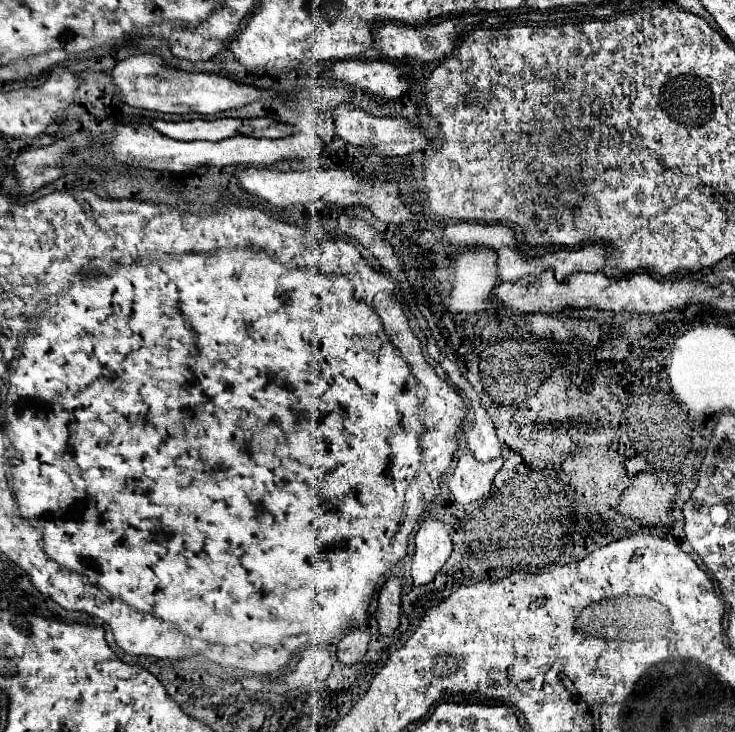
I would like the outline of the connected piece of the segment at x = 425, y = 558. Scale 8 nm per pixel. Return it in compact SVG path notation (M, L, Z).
M428 516L416 534L416 552L412 558L412 580L414 584L428 584L434 580L438 570L446 564L452 552L450 532L446 524L434 516Z

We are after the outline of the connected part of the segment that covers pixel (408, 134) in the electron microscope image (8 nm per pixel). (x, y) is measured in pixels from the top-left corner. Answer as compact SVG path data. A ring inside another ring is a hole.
M352 102L340 104L332 112L332 118L334 118L334 132L338 138L342 138L344 142L348 142L352 146L374 148L380 156L406 156L406 154L430 148L430 140L420 130L420 126L416 126L404 118L374 118L374 116L366 114L364 110L356 108Z

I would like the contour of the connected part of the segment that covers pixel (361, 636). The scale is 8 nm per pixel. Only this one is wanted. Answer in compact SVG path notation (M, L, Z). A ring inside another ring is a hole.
M354 630L350 634L346 634L340 642L338 642L338 660L342 664L356 664L364 658L366 648L370 642L370 634L366 630Z

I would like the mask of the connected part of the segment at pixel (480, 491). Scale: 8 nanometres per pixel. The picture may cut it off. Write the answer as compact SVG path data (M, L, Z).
M466 450L464 456L460 456L456 462L456 470L448 480L448 486L460 504L476 502L490 492L492 480L500 468L502 468L502 458L484 464L474 460L470 450Z

